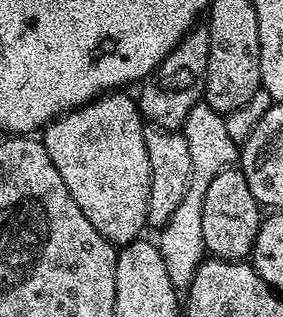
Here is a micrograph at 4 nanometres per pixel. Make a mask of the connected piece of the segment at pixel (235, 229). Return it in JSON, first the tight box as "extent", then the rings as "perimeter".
{"extent":[203,168,263,262],"perimeter":[[[239,168],[219,172],[207,187],[207,196],[203,196],[203,244],[206,251],[212,257],[228,262],[248,259],[263,221],[262,210],[261,203],[251,196],[251,188],[247,188],[247,176],[243,176]]]}

